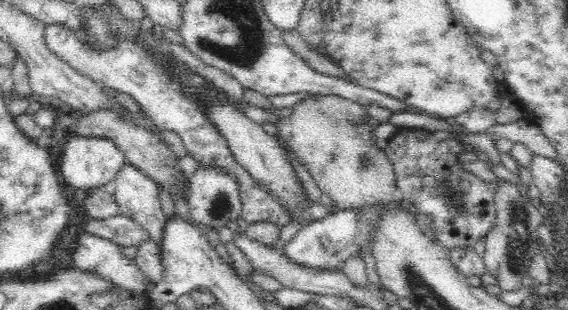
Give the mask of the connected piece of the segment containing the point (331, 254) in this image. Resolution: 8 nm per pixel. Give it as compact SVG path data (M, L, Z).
M338 209L324 218L312 221L300 228L291 241L283 247L284 257L306 268L339 269L350 256L360 256L362 247L370 250L370 234L376 228L376 214L380 209Z

